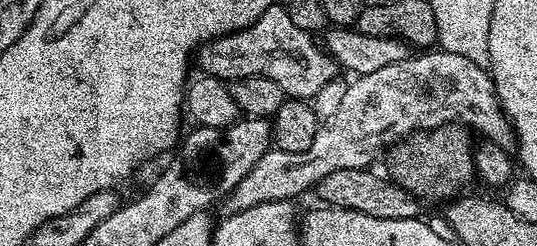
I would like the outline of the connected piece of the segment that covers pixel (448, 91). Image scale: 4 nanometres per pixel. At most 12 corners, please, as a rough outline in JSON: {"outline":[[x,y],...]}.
{"outline":[[421,51],[349,81],[302,153],[271,147],[226,214],[368,169],[460,123],[516,150],[488,68]]}

